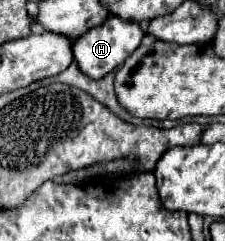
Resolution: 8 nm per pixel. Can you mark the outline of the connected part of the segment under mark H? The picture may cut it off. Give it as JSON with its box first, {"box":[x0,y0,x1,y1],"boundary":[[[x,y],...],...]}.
{"box":[72,17,144,79],"boundary":[[[108,17],[102,25],[90,29],[88,33],[84,33],[84,37],[74,41],[72,45],[74,61],[78,63],[80,71],[90,79],[102,79],[104,75],[120,67],[138,49],[142,37],[144,37],[144,29],[140,25],[128,25],[126,21],[120,21],[120,17]]]}

